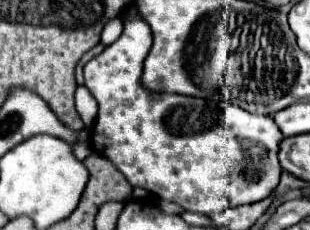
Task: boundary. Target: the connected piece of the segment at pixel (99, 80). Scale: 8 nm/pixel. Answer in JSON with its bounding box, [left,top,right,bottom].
[84,16,284,214]

